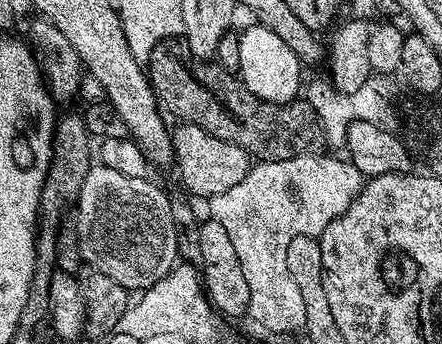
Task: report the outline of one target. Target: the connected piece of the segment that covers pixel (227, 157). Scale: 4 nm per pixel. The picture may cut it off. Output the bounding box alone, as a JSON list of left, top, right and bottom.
[172,123,251,201]

